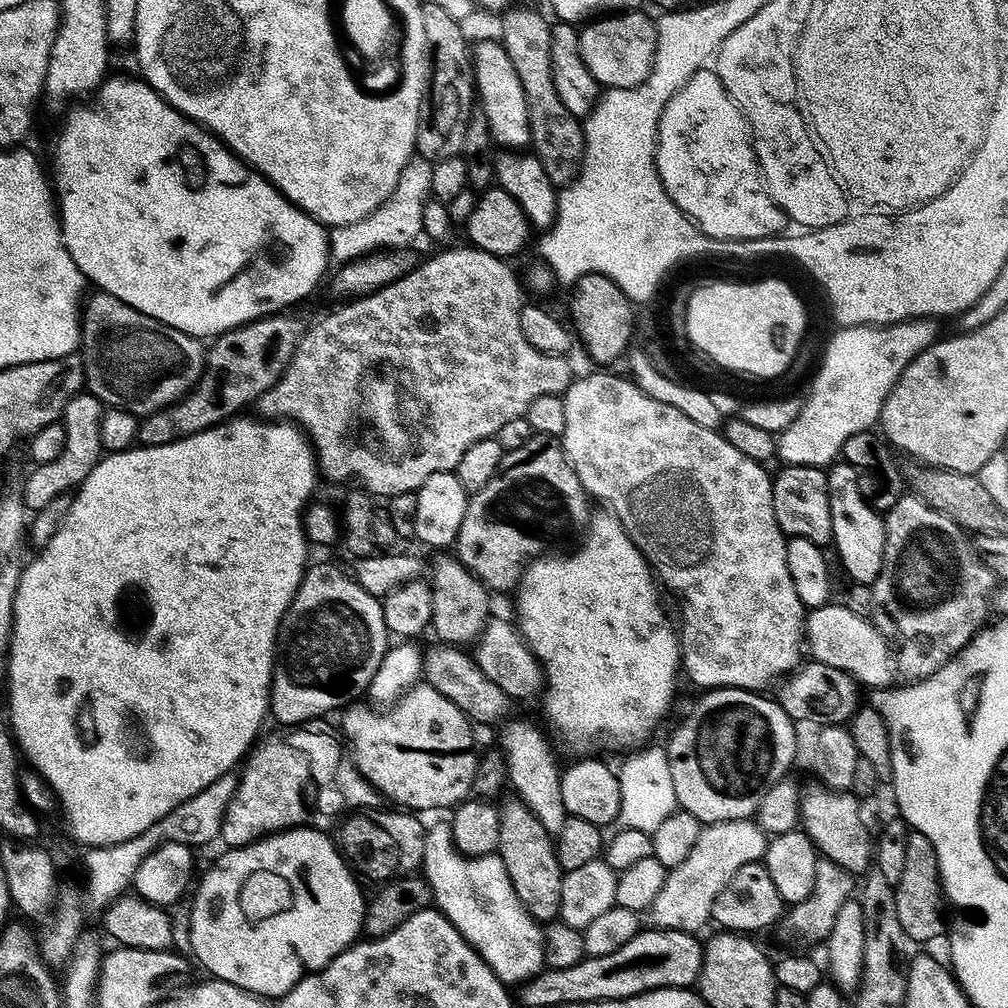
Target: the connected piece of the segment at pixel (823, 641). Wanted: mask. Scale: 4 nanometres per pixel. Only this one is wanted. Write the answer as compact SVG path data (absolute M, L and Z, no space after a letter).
M829 602L822 607L811 609L806 616L805 633L809 653L817 663L834 666L850 673L865 687L882 690L891 687L898 676L895 663L890 660L890 650L881 632L873 621L860 617L845 604Z

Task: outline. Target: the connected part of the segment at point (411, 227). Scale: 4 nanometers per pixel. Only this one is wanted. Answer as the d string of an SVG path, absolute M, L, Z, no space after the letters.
M423 158L412 160L398 174L398 182L370 214L362 214L353 220L343 221L339 225L340 245L339 250L345 257L353 258L383 245L385 242L411 241L420 232L420 227L424 224L424 208L420 205L420 191L424 188L424 183L430 180L430 164Z

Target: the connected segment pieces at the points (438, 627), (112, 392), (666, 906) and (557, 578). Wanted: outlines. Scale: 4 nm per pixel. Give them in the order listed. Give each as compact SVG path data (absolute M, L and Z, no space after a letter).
M448 554L437 555L440 557L430 564L430 572L432 568L430 587L434 602L434 614L430 628L433 633L436 631L438 636L436 638L443 643L468 646L477 639L490 617L490 611L488 611L490 590L468 569L463 561L452 554L444 555Z
M121 300L104 301L96 313L96 327L82 338L87 391L108 408L122 408L137 418L153 416L188 395L204 372L203 339L155 320Z
M752 818L703 825L686 862L669 871L666 886L662 886L658 898L654 898L650 909L651 923L666 930L699 933L699 928L712 920L714 898L722 894L726 882L730 882L742 866L763 861L768 841L769 837Z
M604 510L601 516L600 513L593 515L579 544L580 549L570 553L569 556L544 554L533 559L532 563L525 567L520 583L514 589L516 612L520 615L519 633L544 670L545 685L542 691L544 716L548 719L549 726L560 735L561 742L568 744L570 751L580 752L576 754L592 754L595 753L592 752L595 748L632 748L628 750L636 750L649 743L648 735L659 726L660 719L667 714L668 707L671 706L672 699L676 696L676 675L681 675L682 672L680 637L674 624L668 621L668 616L664 613L664 604L660 601L661 589L658 587L658 580L654 575L652 565L649 564L647 556L640 551L640 547L628 537L628 531L620 525L620 520L613 516L611 511Z

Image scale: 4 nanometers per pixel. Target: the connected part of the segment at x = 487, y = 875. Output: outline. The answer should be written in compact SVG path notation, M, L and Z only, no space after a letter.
M425 835L422 875L432 887L435 907L505 985L527 982L538 975L545 967L543 929L522 906L500 856L492 853L457 859L448 878L448 854L444 850L434 852L434 848L435 840Z

